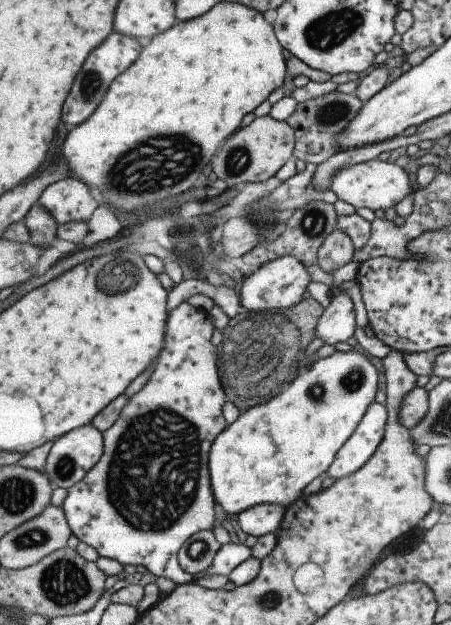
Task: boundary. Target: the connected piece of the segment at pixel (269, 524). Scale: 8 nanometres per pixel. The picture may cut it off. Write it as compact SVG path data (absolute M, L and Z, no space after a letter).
M263 503L238 512L236 523L244 534L260 538L264 534L277 532L283 514L284 508L279 504Z

